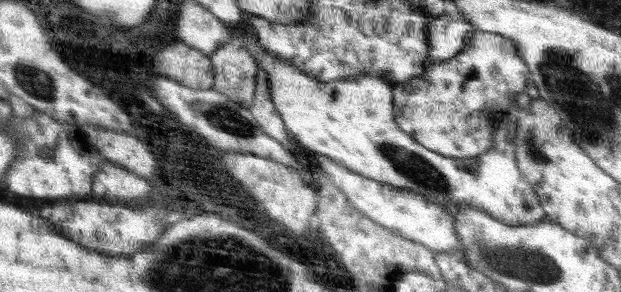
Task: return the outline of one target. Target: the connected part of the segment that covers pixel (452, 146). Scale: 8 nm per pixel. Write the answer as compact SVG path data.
M470 32L463 49L445 61L426 63L422 75L392 86L394 118L398 126L422 146L442 156L462 159L480 156L494 148L496 124L512 113L516 94L526 90L530 81L528 65L523 64L517 46L510 37L493 32Z

